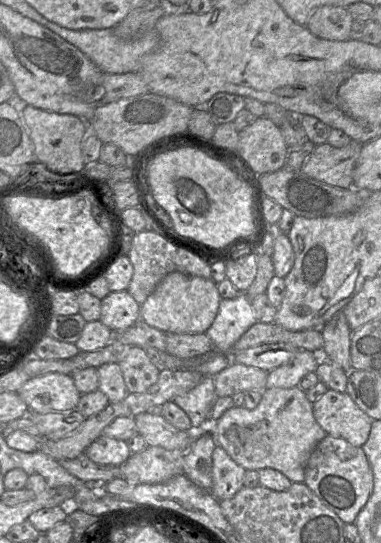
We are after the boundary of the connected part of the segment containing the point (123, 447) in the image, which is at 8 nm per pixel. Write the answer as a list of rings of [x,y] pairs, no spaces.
[[[100,435],[86,448],[84,454],[94,463],[120,466],[132,453],[125,441]]]

